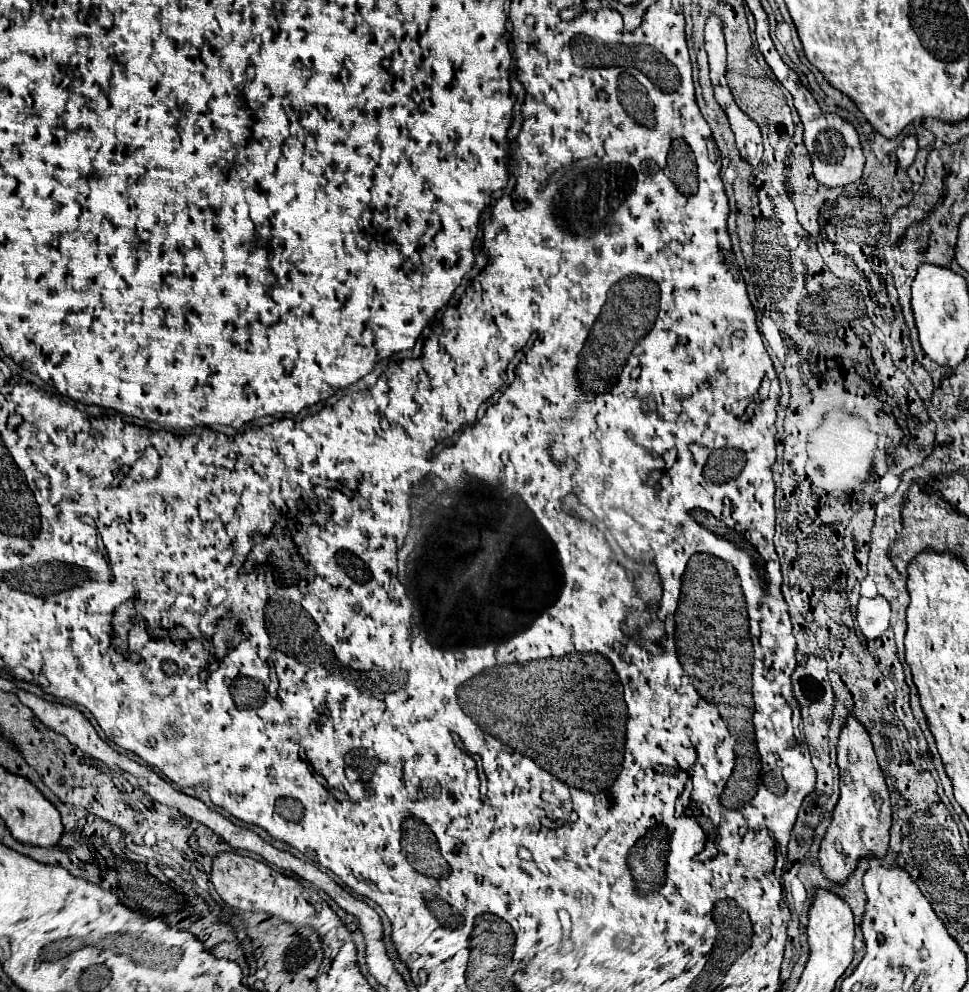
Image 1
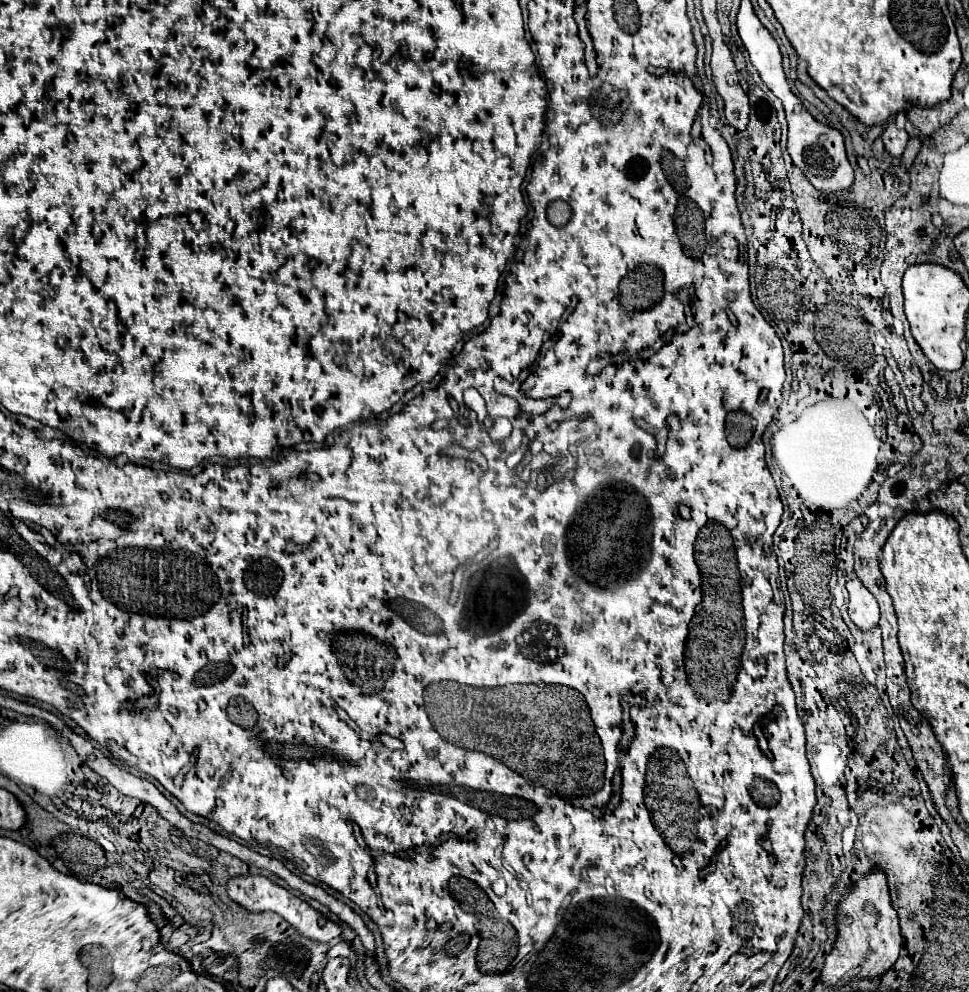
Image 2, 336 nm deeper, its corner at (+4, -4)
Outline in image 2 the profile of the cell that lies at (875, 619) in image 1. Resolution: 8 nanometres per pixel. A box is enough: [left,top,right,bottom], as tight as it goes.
[846,579,880,631]

